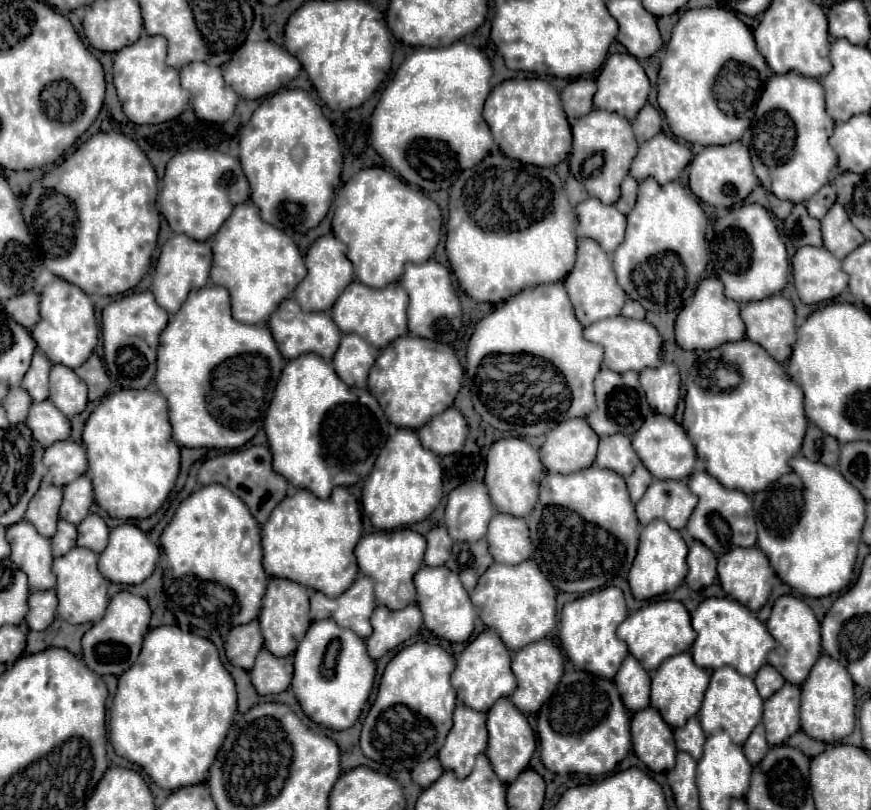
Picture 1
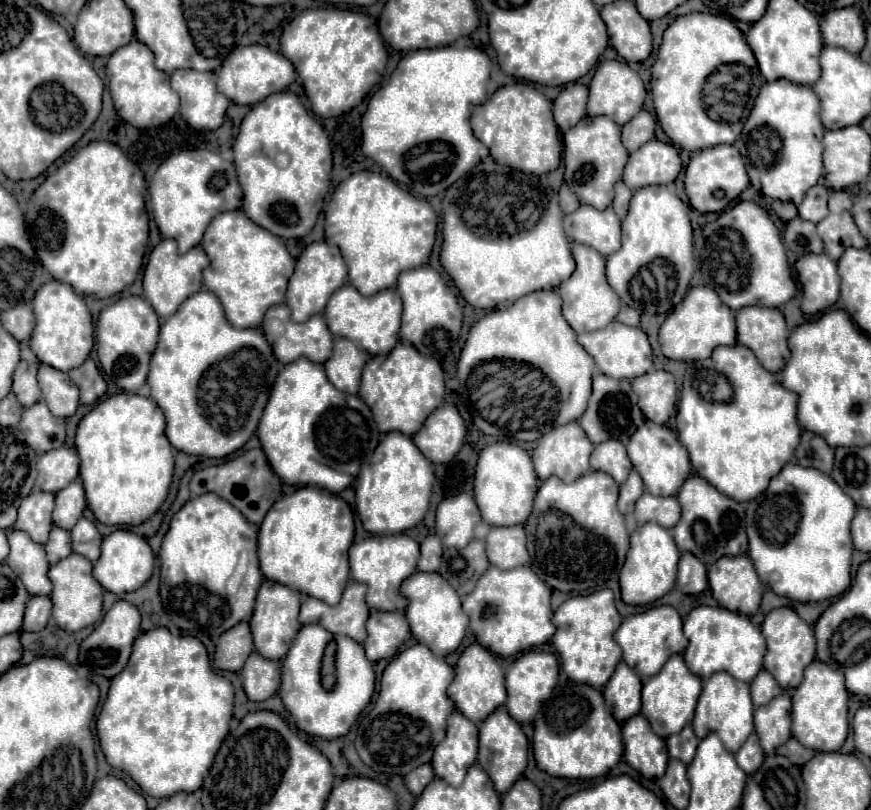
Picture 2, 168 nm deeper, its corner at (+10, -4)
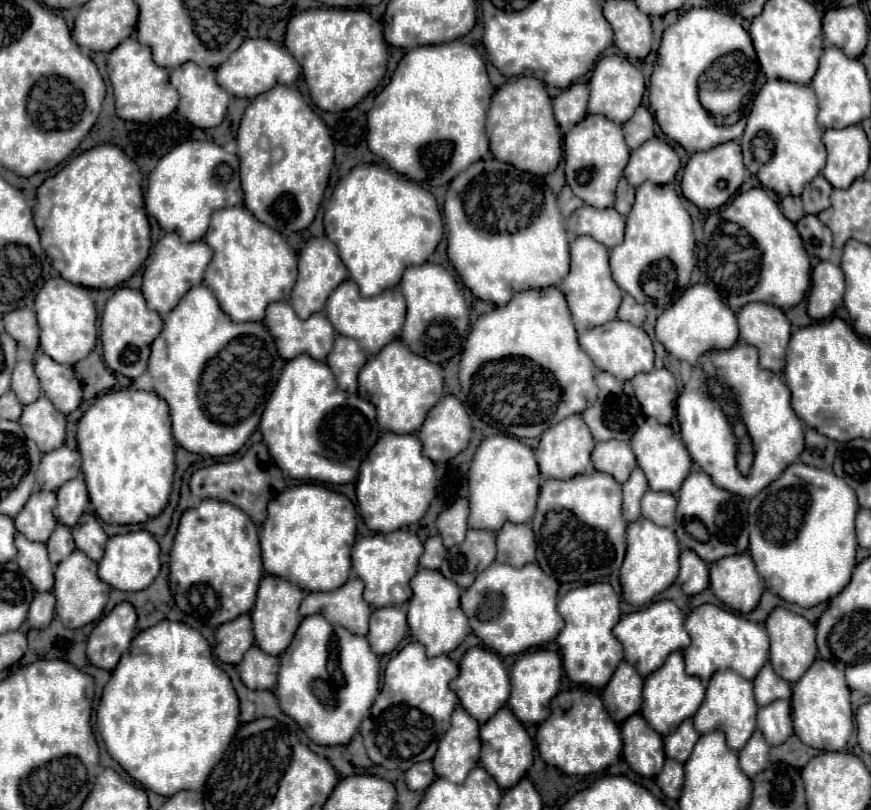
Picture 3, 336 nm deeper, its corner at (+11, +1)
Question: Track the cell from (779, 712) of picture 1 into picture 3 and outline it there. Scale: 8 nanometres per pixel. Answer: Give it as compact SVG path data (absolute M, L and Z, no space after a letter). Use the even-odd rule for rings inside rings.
M775 700L757 714L757 728L767 736L771 746L783 744L793 734L793 720L791 720L791 702L789 700Z

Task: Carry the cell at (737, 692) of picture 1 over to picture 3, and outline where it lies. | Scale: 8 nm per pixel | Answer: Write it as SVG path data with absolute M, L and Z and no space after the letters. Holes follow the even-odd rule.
M731 670L715 672L715 676L711 676L711 680L709 680L707 696L705 696L701 708L697 710L697 714L693 716L695 730L699 734L721 730L727 736L727 746L731 750L739 752L743 748L743 744L747 744L747 740L751 738L751 734L755 730L757 710L759 710L759 706L753 696L753 682L751 680L739 676L737 672L731 672Z

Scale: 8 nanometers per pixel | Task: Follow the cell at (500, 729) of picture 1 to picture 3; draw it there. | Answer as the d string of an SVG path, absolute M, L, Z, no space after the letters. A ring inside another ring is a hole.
M505 706L499 712L495 712L495 716L491 716L491 720L487 720L487 724L481 724L481 766L495 776L497 784L507 790L513 788L531 768L533 764L533 740L527 734L527 730L523 728L523 724L519 724L519 720L515 720L515 716L511 716L511 710Z

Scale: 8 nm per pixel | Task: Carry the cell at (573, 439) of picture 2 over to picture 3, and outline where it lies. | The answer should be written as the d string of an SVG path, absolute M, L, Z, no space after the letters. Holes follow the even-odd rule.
M581 414L567 416L565 420L555 424L555 428L549 428L541 436L541 442L539 442L537 450L535 450L541 476L557 478L557 480L569 480L569 478L573 478L577 474L593 474L595 472L593 462L591 462L593 446L595 446L595 440L593 440L587 424L583 422Z

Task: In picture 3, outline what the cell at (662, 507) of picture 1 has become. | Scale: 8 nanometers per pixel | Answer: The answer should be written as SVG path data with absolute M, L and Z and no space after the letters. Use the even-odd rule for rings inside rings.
M647 490L647 494L641 500L641 514L653 524L667 528L675 524L675 508L677 508L677 498L667 492Z

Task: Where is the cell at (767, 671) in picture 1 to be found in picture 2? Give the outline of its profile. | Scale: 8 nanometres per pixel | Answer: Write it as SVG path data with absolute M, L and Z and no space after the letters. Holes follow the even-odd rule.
M764 669L752 679L750 691L752 691L752 701L754 701L756 707L766 705L772 697L778 697L782 693L780 685L776 685L774 677L768 671L764 671Z

